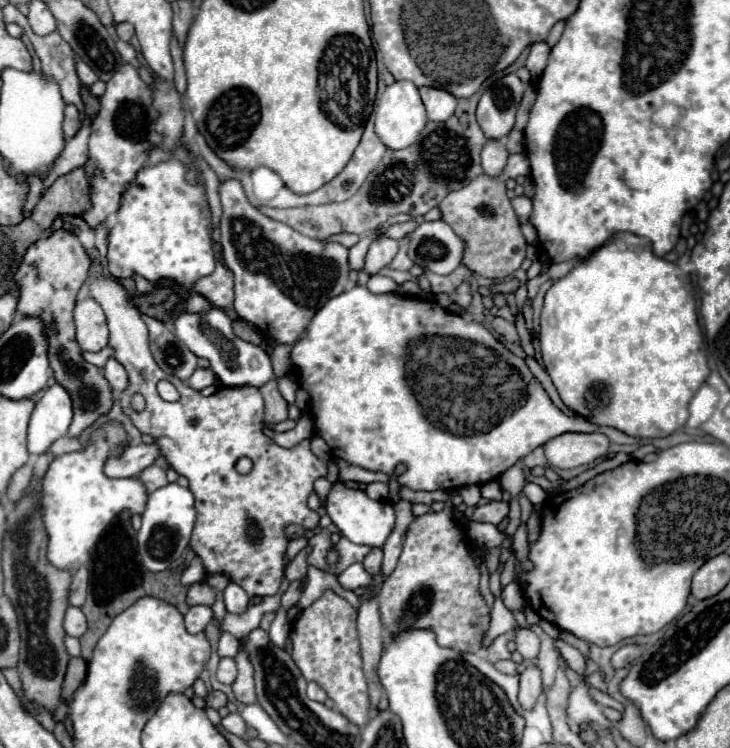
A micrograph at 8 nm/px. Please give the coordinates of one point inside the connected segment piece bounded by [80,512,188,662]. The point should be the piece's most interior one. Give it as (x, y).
(118, 579)

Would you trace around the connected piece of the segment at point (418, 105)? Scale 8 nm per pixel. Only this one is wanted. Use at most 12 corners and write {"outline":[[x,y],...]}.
{"outline":[[400,80],[376,108],[390,150],[418,140],[428,118],[416,84]]}

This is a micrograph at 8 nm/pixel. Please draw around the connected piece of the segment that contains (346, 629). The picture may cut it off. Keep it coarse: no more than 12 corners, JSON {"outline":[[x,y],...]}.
{"outline":[[326,590],[292,626],[292,658],[336,710],[372,718],[356,610]]}

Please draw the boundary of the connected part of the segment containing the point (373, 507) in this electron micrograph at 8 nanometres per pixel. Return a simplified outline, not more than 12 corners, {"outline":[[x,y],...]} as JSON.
{"outline":[[334,484],[326,512],[356,544],[380,548],[394,508]]}

